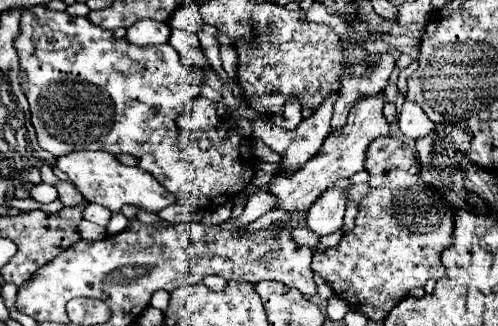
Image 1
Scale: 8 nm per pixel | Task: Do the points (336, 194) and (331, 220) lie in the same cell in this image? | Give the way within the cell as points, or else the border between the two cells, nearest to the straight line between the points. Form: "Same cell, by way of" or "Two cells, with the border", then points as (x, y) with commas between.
Same cell, by way of (326, 207)

